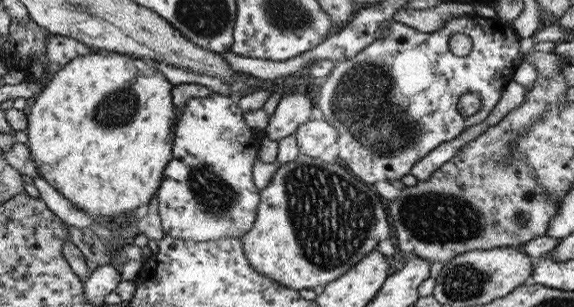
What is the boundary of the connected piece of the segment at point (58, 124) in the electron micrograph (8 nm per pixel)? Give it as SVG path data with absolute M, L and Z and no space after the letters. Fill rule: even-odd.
M97 51L92 55L82 55L76 57L72 62L64 65L62 69L54 73L51 80L43 87L42 92L35 97L34 104L31 106L30 115L27 116L28 127L28 147L32 153L32 158L36 163L36 168L40 172L40 178L48 181L54 189L58 190L64 198L74 202L78 208L84 210L88 215L95 214L95 217L116 217L118 215L130 215L135 213L141 205L150 203L152 196L156 195L160 187L164 168L168 161L172 159L172 123L174 123L174 105L172 105L172 83L167 81L164 73L156 68L154 62L144 58L136 59L129 55L109 51Z

